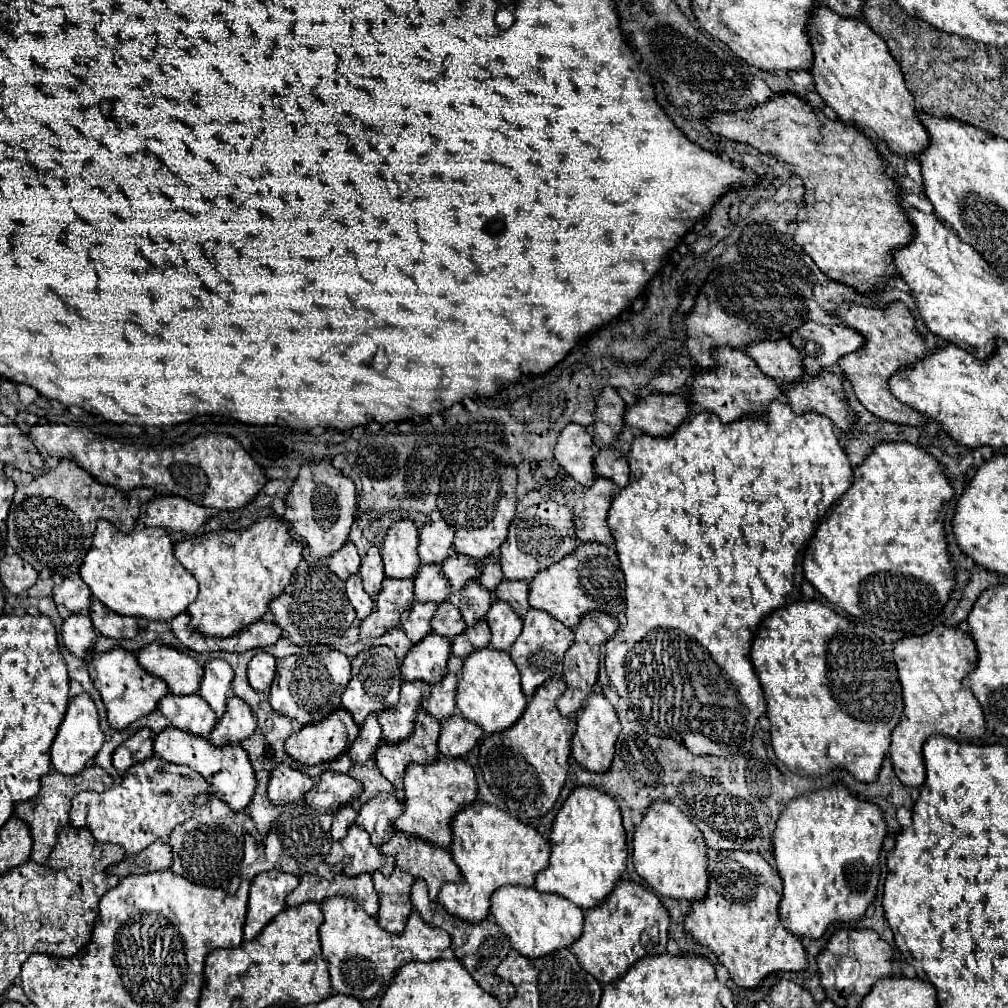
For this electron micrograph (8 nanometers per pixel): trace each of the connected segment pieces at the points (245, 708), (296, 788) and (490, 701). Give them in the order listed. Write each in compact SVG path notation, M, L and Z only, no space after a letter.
M231 697L227 701L227 711L223 719L219 719L217 727L211 731L213 745L235 745L243 739L249 739L257 729L257 721L253 717L251 707L239 699Z
M277 765L273 769L267 793L275 805L299 801L305 797L305 775L289 765Z
M487 647L485 651L475 651L465 659L457 687L457 711L461 717L493 735L515 725L517 719L525 713L525 707L527 699L521 691L519 671L505 651L493 651L493 647Z

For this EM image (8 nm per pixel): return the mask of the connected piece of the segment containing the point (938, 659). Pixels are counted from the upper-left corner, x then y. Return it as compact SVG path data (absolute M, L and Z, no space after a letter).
M935 627L923 637L905 637L897 641L893 653L903 687L905 709L901 723L893 731L889 755L901 783L919 789L925 783L923 743L931 735L941 733L955 741L969 741L985 733L983 711L973 693L963 687L963 679L977 665L977 647L961 629Z

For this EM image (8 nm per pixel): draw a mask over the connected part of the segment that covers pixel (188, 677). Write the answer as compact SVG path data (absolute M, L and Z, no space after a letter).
M149 643L139 653L139 663L151 675L161 677L169 691L175 695L189 695L199 691L199 683L203 679L203 667L173 647L165 647L161 643Z

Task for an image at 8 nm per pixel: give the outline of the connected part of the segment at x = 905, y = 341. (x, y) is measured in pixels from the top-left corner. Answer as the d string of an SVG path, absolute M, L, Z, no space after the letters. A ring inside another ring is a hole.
M893 303L889 309L869 309L863 305L841 305L837 315L853 329L857 329L861 335L865 335L865 347L861 351L855 351L853 355L845 355L841 359L841 369L845 371L845 377L851 381L855 395L859 401L877 417L897 423L897 425L913 425L913 427L925 427L927 419L919 411L911 409L909 405L901 403L891 391L889 391L889 377L901 369L907 369L915 365L917 361L925 359L929 355L929 349L925 347L925 341L921 333L915 327L915 317L911 315L909 307L903 303Z

